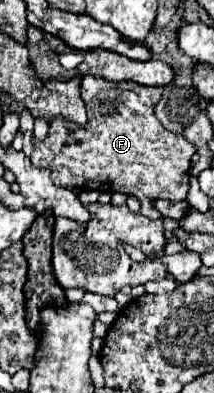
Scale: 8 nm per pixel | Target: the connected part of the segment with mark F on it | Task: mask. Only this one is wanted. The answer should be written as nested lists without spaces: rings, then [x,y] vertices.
[[[84,77],[80,83],[80,97],[88,109],[88,125],[78,127],[58,117],[50,123],[48,139],[34,141],[34,153],[30,157],[34,167],[50,169],[52,181],[58,187],[70,189],[94,189],[94,191],[118,191],[126,195],[138,197],[142,203],[142,215],[150,219],[158,219],[160,215],[152,209],[154,199],[168,199],[168,201],[184,201],[188,195],[188,181],[190,181],[190,159],[196,153],[194,145],[188,143],[184,137],[174,135],[162,127],[162,123],[154,117],[154,105],[162,97],[162,87],[146,87],[140,83],[124,81],[124,83],[110,83],[100,77]]]

